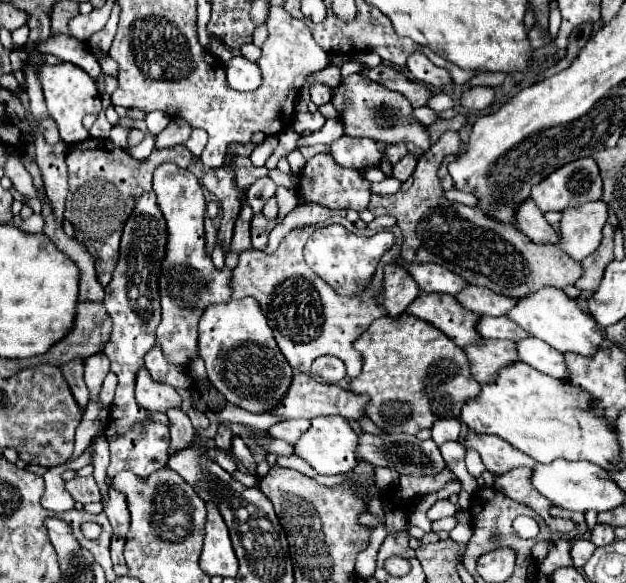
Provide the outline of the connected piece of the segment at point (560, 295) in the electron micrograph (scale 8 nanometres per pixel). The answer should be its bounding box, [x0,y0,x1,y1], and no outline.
[506,286,602,356]

